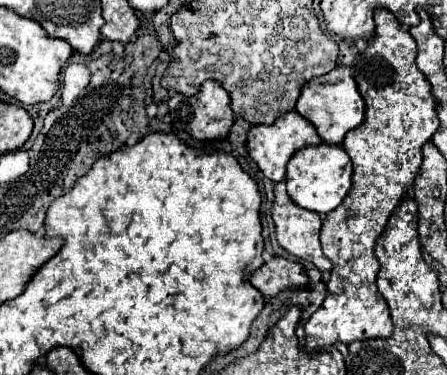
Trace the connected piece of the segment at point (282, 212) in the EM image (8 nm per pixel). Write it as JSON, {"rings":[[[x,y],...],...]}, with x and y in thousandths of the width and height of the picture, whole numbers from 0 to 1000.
{"rings":[[[638,485],[615,491],[615,544],[611,544],[611,592],[615,592],[615,619],[620,619],[620,645],[655,683],[673,688],[673,693],[691,693],[700,699],[718,731],[736,731],[745,720],[740,693],[718,672],[714,656],[714,619],[718,619],[718,581],[705,565],[691,565],[673,549],[664,549],[642,507],[638,507]]]}

